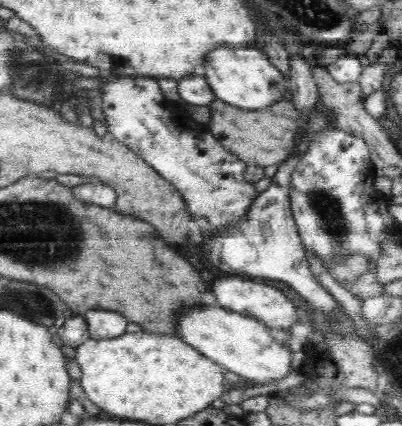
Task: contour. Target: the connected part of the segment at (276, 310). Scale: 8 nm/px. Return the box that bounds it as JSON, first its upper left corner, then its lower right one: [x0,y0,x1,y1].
[212,278,299,333]

